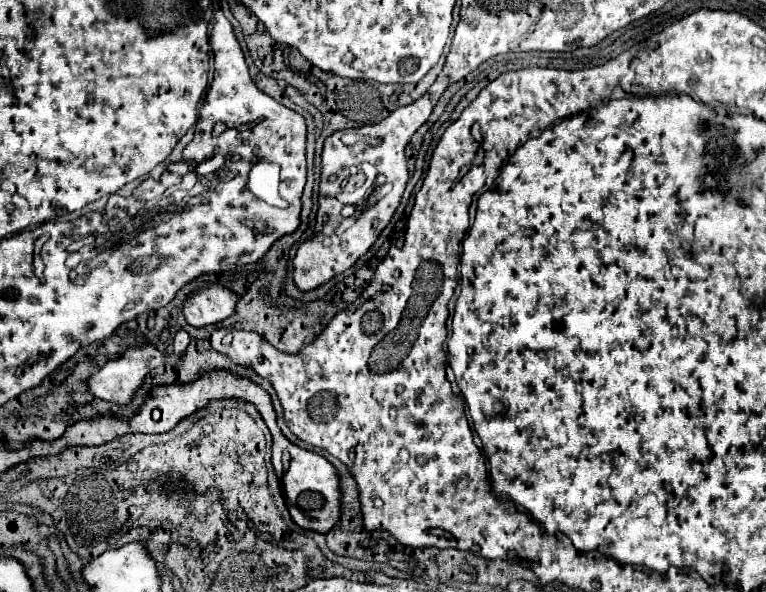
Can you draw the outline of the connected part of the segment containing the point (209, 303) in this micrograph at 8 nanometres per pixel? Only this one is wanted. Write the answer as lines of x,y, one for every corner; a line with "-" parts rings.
207,282
183,302
183,316
191,326
215,324
235,312
237,294
223,284

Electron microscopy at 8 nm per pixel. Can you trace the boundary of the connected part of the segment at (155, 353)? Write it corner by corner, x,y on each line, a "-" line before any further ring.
153,342
145,346
133,346
125,350
125,358
111,358
101,370
97,370
87,388
93,396
117,404
129,404
131,396
143,383
143,378
157,366
161,366
163,354

